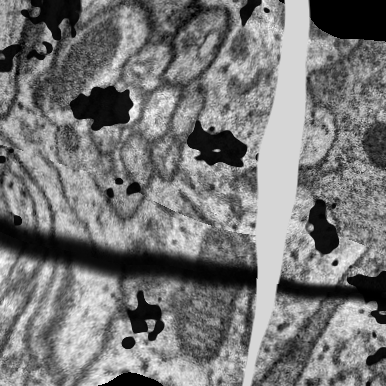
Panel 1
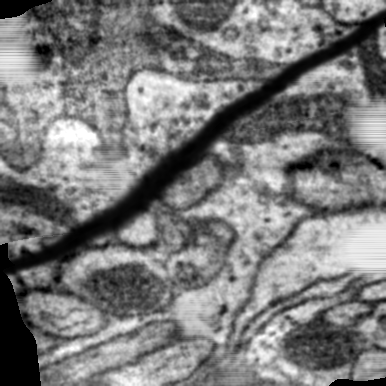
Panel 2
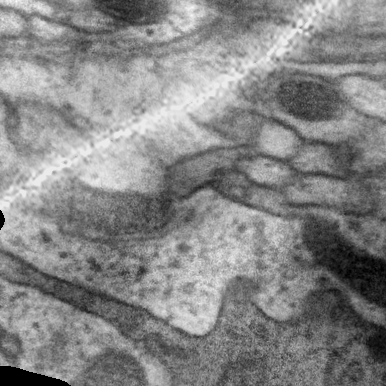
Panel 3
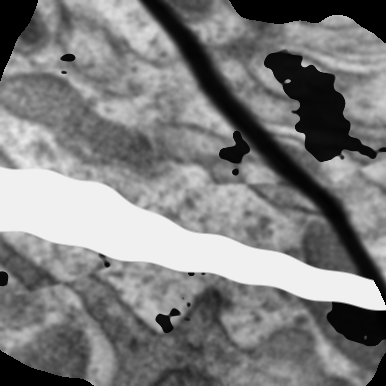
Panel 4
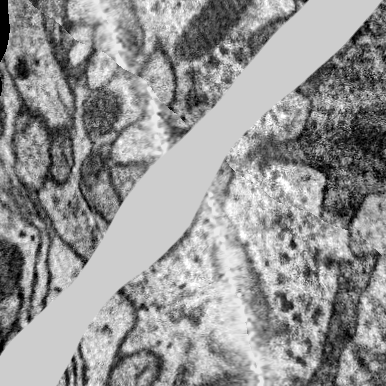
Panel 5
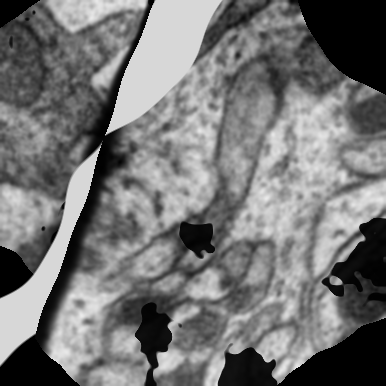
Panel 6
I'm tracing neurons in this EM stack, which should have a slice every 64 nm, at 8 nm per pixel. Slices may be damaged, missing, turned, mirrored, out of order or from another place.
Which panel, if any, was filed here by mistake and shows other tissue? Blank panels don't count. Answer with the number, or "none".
none

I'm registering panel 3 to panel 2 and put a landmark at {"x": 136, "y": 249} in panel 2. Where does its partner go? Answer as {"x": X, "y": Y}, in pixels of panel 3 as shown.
{"x": 291, "y": 126}

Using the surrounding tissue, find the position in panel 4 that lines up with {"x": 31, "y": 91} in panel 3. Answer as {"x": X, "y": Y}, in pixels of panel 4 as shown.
{"x": 92, "y": 18}

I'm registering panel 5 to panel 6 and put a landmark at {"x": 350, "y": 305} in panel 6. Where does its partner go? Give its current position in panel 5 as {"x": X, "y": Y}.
{"x": 2, "y": 253}

